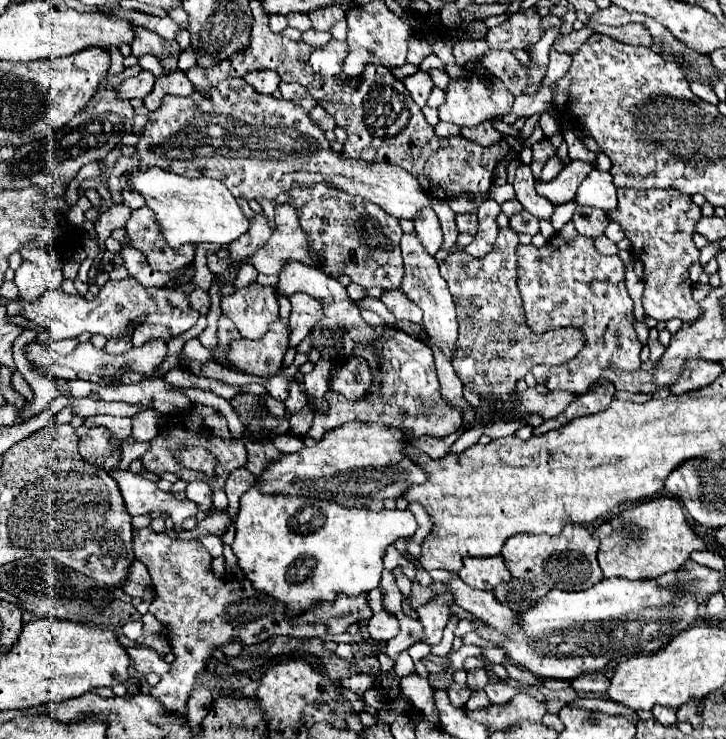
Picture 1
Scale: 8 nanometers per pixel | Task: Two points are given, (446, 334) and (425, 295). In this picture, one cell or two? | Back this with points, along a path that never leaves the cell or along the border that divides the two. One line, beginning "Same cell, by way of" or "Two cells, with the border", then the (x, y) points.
Same cell, by way of (439, 314)

